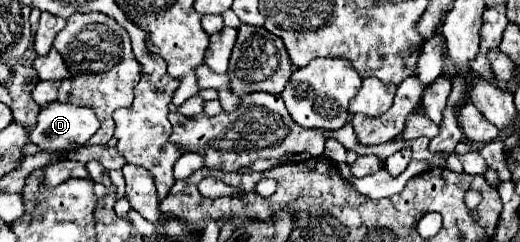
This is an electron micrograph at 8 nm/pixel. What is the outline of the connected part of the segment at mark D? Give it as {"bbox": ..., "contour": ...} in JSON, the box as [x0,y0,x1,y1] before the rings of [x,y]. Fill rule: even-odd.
{"bbox":[30,102,100,150],"contour":[[[52,102],[42,108],[30,132],[30,142],[42,150],[74,150],[98,130],[100,122],[86,106]]]}

